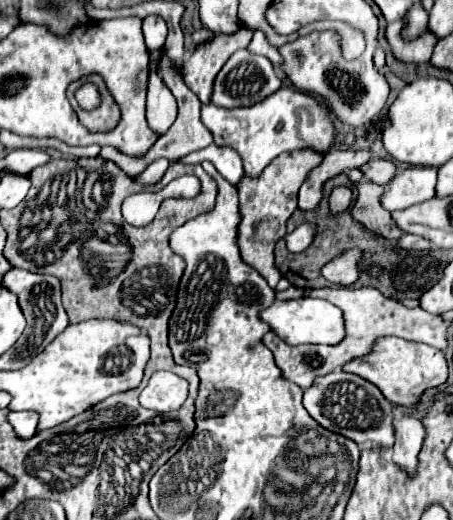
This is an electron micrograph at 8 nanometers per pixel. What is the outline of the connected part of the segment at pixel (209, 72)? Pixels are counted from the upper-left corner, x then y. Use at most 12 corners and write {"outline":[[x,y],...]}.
{"outline":[[251,29],[215,35],[183,61],[181,75],[209,103],[215,75],[251,41]]}

